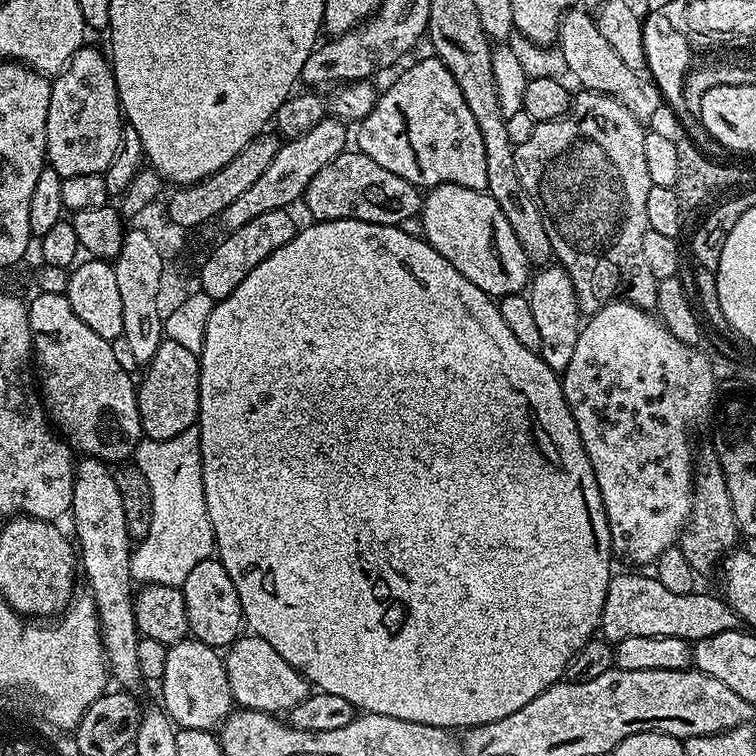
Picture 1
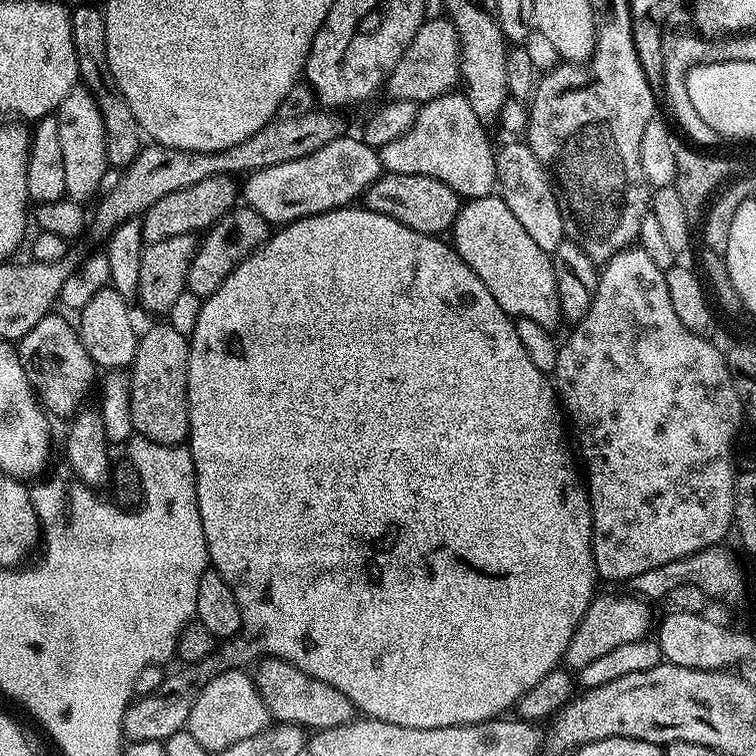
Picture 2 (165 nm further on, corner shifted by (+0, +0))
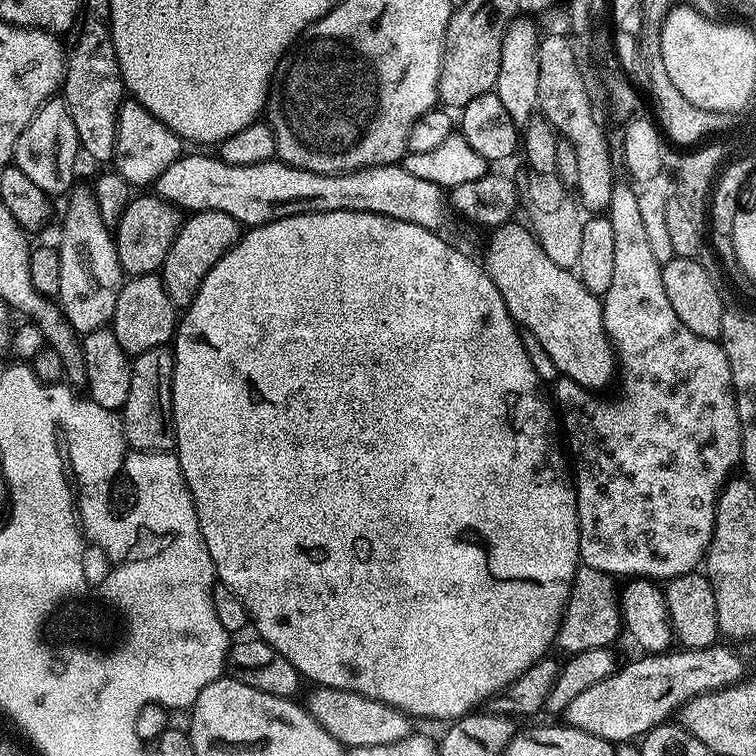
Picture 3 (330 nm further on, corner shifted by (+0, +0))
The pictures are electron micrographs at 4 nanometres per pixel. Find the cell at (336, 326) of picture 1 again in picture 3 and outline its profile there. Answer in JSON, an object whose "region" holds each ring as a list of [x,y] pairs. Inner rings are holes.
{"region":[[[307,212],[297,216],[287,216],[269,224],[257,224],[249,227],[241,235],[239,242],[213,266],[210,274],[202,282],[194,302],[179,317],[174,333],[174,374],[172,375],[172,421],[176,427],[175,454],[182,466],[184,480],[192,495],[192,505],[198,514],[198,526],[206,542],[206,550],[216,568],[216,578],[224,584],[242,602],[248,612],[251,627],[256,627],[255,635],[265,640],[286,662],[299,670],[305,681],[313,680],[313,685],[322,688],[350,690],[366,698],[388,704],[391,708],[407,714],[409,717],[425,716],[426,719],[451,722],[479,709],[480,704],[491,701],[500,695],[534,662],[549,655],[556,644],[556,634],[564,618],[564,608],[568,605],[568,595],[572,592],[574,574],[580,558],[580,527],[578,526],[578,502],[576,486],[565,449],[556,441],[558,424],[552,421],[554,404],[544,397],[540,375],[534,370],[530,358],[526,355],[526,346],[522,346],[521,329],[502,302],[498,286],[488,277],[479,263],[476,264],[464,252],[459,252],[452,244],[447,244],[440,237],[439,231],[423,228],[410,222],[395,220],[389,216],[379,216],[373,212]]]}

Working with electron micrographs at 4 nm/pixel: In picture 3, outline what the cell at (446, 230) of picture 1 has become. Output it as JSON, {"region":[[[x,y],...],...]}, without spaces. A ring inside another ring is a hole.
{"region":[[[509,222],[491,229],[484,248],[482,267],[498,286],[506,310],[523,331],[534,334],[546,354],[550,354],[560,376],[578,382],[589,390],[604,390],[618,368],[612,343],[604,329],[604,306],[580,281],[573,269],[558,266],[542,250],[532,232],[523,224]]]}

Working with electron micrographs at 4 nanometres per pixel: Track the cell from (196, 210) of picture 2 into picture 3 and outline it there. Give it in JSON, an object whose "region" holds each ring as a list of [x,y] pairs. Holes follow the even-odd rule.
{"region":[[[155,194],[133,195],[114,229],[118,262],[129,277],[150,276],[164,267],[164,259],[182,223],[181,209]]]}

